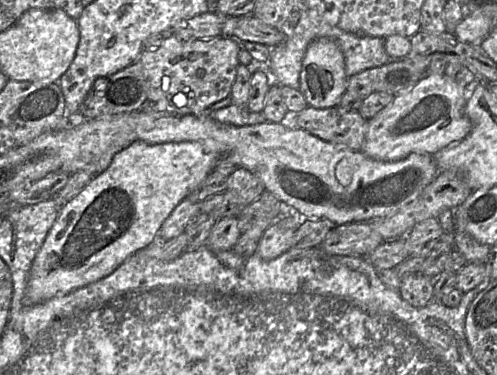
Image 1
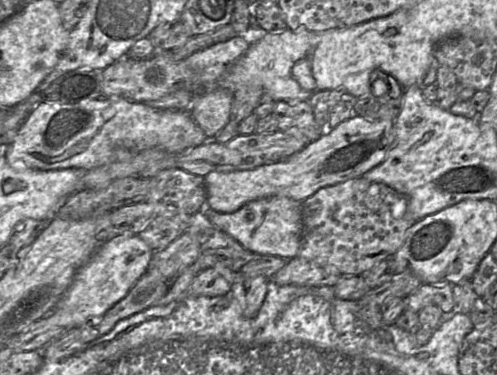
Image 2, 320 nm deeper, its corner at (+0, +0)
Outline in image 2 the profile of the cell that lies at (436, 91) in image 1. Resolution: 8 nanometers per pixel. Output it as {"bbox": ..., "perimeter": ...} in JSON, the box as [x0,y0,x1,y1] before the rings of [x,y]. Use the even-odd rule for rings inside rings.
{"bbox":[204,115,394,214],"perimeter":[[[354,115],[280,161],[250,170],[208,173],[204,176],[207,207],[226,214],[237,211],[250,201],[272,196],[302,202],[322,187],[363,176],[386,159],[394,141],[394,121]]]}

